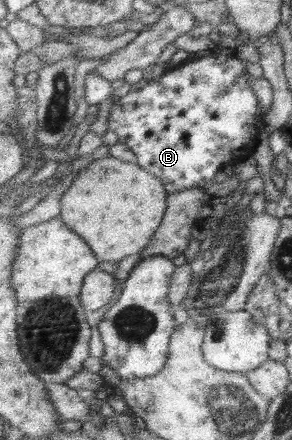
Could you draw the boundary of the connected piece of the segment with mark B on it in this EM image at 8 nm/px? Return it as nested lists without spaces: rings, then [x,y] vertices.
[[[217,48],[218,51],[218,54],[192,56],[187,63],[164,73],[157,81],[148,82],[133,92],[120,92],[110,112],[108,129],[135,152],[137,164],[164,183],[168,194],[206,187],[224,165],[252,156],[261,133],[267,129],[268,111],[263,109],[263,97],[249,85],[245,65],[233,51]]]

